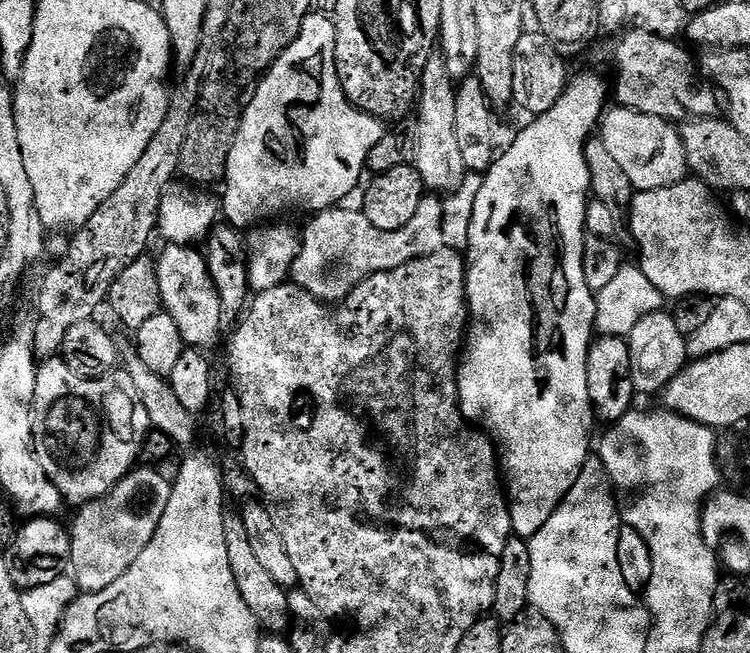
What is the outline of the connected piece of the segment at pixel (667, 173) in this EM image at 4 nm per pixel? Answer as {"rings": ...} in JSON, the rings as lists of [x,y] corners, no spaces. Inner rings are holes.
{"rings":[[[619,106],[612,109],[598,125],[599,143],[608,162],[626,183],[636,192],[649,192],[666,188],[673,183],[672,164],[668,161],[668,132],[665,121],[657,116],[635,112]],[[624,175],[624,176],[623,176]]]}

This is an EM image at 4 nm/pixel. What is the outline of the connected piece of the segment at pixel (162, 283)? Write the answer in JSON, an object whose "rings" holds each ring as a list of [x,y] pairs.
{"rings":[[[168,246],[161,254],[160,261],[154,264],[156,275],[156,296],[162,307],[163,315],[172,320],[179,339],[192,350],[204,350],[216,340],[218,308],[214,285],[206,271],[206,264],[188,246]]]}

